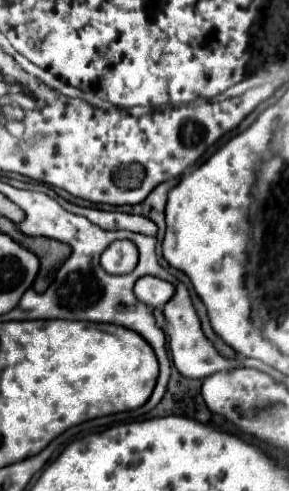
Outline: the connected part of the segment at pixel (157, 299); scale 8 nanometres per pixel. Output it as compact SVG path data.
M146 275L146 277L140 277L134 285L134 293L140 301L144 301L146 305L150 307L160 307L164 305L172 293L174 293L174 285L164 281L164 279L158 279L158 277L152 277L152 275Z

